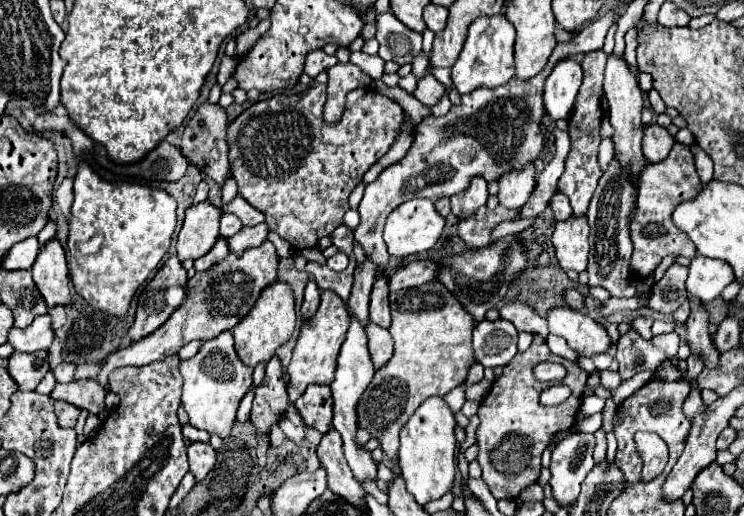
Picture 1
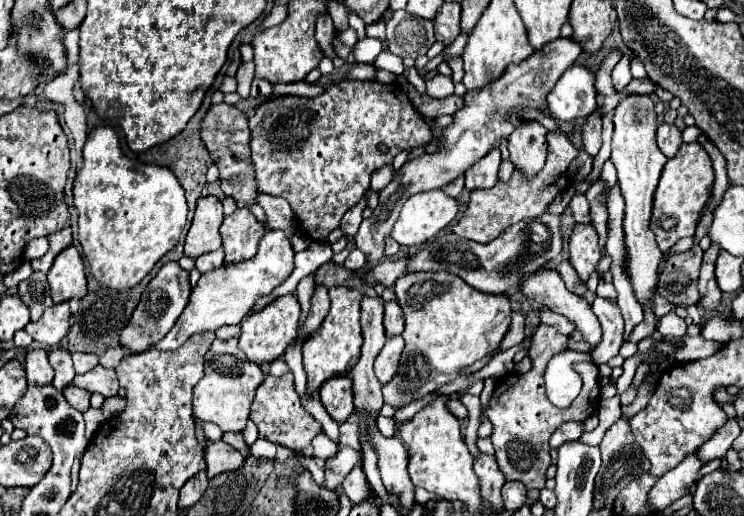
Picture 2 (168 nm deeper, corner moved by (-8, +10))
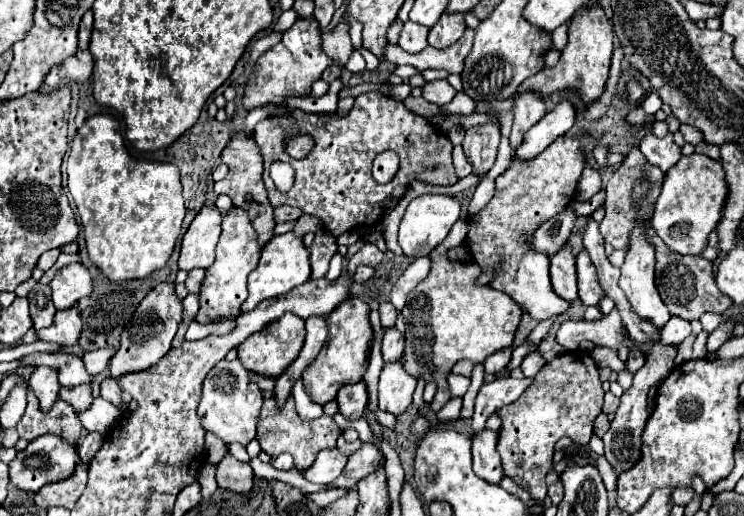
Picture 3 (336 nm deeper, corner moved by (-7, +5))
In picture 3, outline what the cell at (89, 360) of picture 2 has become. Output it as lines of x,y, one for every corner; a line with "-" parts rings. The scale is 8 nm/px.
101,348
101,350
87,352
83,356
83,362
85,362
89,374
101,374
107,368
111,356
113,356
113,348

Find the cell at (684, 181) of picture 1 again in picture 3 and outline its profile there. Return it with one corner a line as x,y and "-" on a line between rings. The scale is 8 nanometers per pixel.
703,154
681,156
681,160
665,174
663,190
657,198
651,224
657,236
667,244
667,248
679,254
699,256
707,248
709,234
719,222
723,198
727,198
727,182
721,162
711,160

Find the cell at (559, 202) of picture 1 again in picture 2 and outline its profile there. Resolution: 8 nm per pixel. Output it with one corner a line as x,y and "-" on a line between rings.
576,193
570,201
570,211
574,215
574,221
576,223
590,223
590,217
588,217
588,201
584,199
584,195

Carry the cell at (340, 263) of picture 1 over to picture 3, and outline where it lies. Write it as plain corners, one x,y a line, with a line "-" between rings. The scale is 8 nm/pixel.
359,266
357,272
355,272
355,276
353,276
353,280
357,284
367,284
373,278
375,278
375,268
373,266

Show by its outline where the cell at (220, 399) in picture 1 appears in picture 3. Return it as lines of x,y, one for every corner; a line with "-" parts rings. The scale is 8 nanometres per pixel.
221,360
203,382
203,396
199,402
199,416
203,420
203,428
213,432
223,442
239,442
247,446
253,438
257,438
257,422
259,410
263,406
263,394
257,384
249,382
249,372
243,368
239,360

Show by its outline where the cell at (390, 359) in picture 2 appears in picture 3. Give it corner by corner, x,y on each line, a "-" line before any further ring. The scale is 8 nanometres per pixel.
391,362
383,366
379,380
379,410
401,416
413,402
417,380
407,374
401,362

